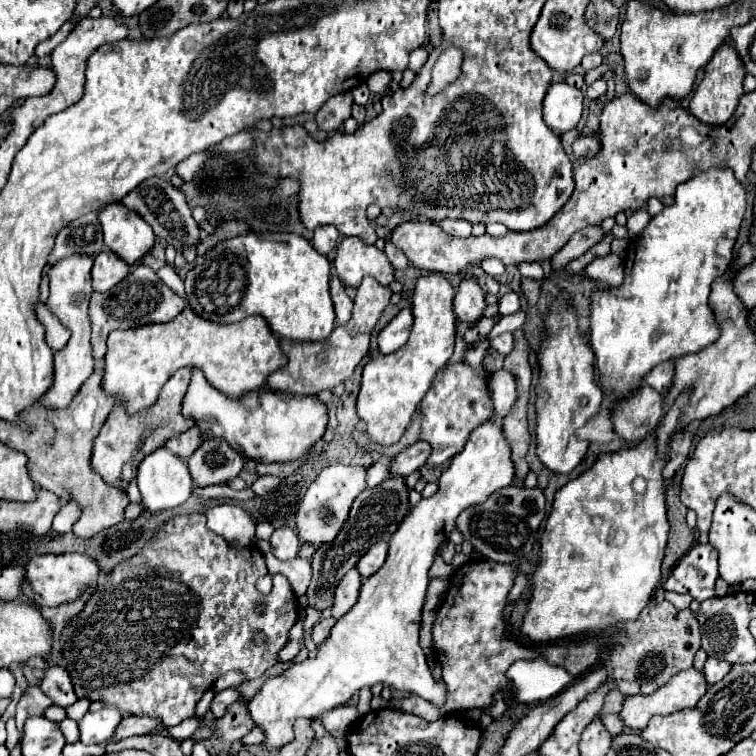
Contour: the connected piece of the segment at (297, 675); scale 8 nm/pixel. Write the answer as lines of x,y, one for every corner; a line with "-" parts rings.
484,422
470,434
464,450
456,454
442,472
438,492
430,498
422,498
392,534
384,566
364,580
358,604
334,624
330,636
318,644
316,656
296,662
286,672
268,678
250,700
250,716
256,726
264,728
264,746
268,750
292,740
292,726
298,718
322,718
324,712
348,704
362,688
372,688
376,684
418,694
434,704
444,702
444,684
432,678
426,656
418,644
422,608
430,582
428,572
434,556
448,540
446,534
456,528
460,512
468,506
482,504
490,494
508,486
512,478
514,464
502,428
500,424

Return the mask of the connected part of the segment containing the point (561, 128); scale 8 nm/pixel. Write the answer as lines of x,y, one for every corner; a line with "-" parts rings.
566,82
552,84
542,106
544,106
544,122
550,130
562,134
580,122
582,116
582,92

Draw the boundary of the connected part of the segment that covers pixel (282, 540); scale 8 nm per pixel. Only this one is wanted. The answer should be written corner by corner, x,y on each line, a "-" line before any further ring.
282,526
272,534
270,546
272,546
272,552
278,560
292,560
298,556
300,542
298,542
298,536
292,528

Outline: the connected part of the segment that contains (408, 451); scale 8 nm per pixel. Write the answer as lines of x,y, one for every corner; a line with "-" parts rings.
422,440
408,446
392,460
390,472
400,474
400,476
408,476
408,474
412,474
414,470
418,470
426,464
430,452
432,452
432,446
428,442
422,442

